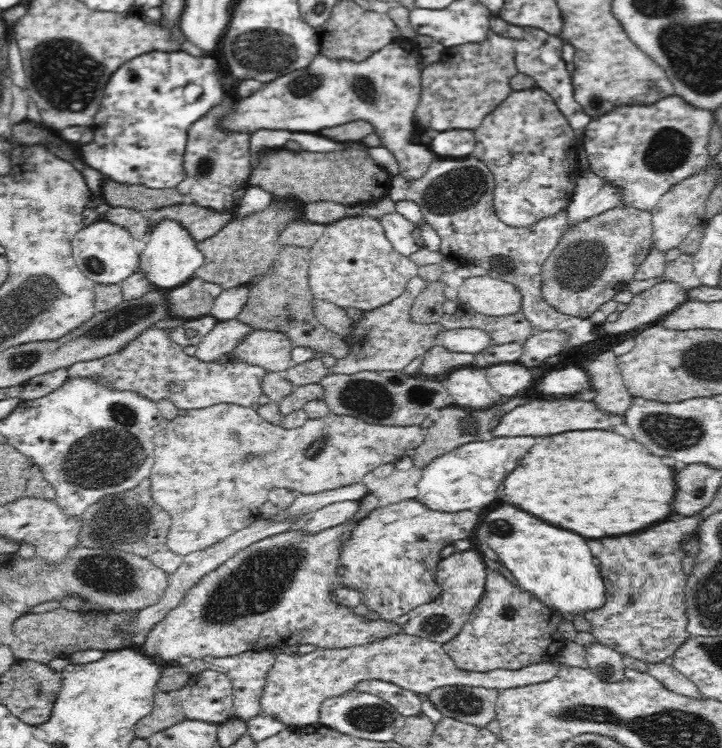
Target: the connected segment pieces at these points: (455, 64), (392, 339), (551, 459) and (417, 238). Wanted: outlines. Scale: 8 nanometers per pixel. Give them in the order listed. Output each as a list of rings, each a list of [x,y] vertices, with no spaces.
[[[491,28],[484,40],[445,48],[438,62],[421,70],[420,96],[413,112],[422,126],[438,132],[454,128],[474,131],[488,113],[508,98],[513,91],[510,78],[516,74],[515,40],[502,37]]]
[[[419,276],[412,277],[412,280],[408,280],[405,284],[406,288],[400,297],[394,298],[388,304],[366,311],[364,318],[354,326],[354,330],[348,336],[348,338],[352,338],[350,354],[338,359],[332,367],[332,372],[356,374],[362,370],[402,371],[414,358],[422,357],[425,352],[436,345],[437,337],[446,328],[439,322],[418,324],[410,316],[410,308],[414,304],[414,300],[428,287],[429,283]]]
[[[588,430],[588,432],[562,432],[562,434],[554,434],[554,436],[538,437],[536,444],[530,449],[528,454],[525,454],[518,462],[516,468],[512,470],[503,480],[504,494],[503,500],[508,498],[508,502],[516,504],[518,508],[550,522],[556,524],[560,528],[568,528],[580,536],[586,538],[602,538],[602,536],[618,536],[618,534],[630,534],[634,530],[642,530],[654,522],[664,520],[666,516],[670,516],[672,512],[672,492],[676,492],[676,484],[672,484],[672,468],[662,464],[660,456],[652,456],[640,442],[636,440],[626,440],[620,434],[614,432],[606,432],[606,430]]]
[[[398,211],[382,216],[379,222],[384,228],[385,238],[397,254],[410,256],[423,247],[421,230],[405,220]]]

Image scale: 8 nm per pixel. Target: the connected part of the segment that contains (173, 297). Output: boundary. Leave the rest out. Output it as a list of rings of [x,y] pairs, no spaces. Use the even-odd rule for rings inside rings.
[[[194,276],[168,292],[168,316],[184,320],[206,316],[222,292],[220,285]]]

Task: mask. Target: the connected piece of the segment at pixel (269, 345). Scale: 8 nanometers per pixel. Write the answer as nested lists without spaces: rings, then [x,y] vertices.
[[[252,330],[233,346],[235,360],[260,367],[266,372],[283,373],[290,368],[294,343],[288,335],[276,331]]]

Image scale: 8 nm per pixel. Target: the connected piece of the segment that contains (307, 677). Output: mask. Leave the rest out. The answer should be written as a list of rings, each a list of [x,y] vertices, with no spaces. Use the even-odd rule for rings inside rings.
[[[403,632],[386,640],[380,640],[379,643],[368,644],[366,647],[305,652],[300,657],[288,656],[282,650],[275,650],[272,654],[274,662],[261,688],[261,713],[264,716],[277,718],[288,728],[315,725],[318,722],[317,716],[322,702],[329,697],[351,692],[356,688],[356,684],[362,682],[382,680],[420,696],[428,695],[430,691],[440,687],[454,685],[503,691],[548,682],[558,676],[562,666],[553,661],[532,664],[518,671],[497,669],[491,672],[467,672],[456,667],[442,645]]]

